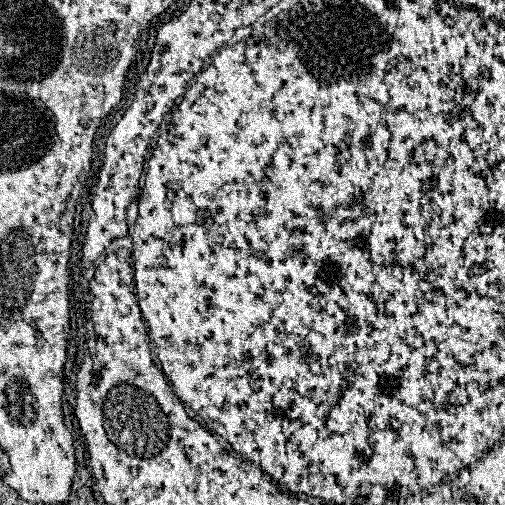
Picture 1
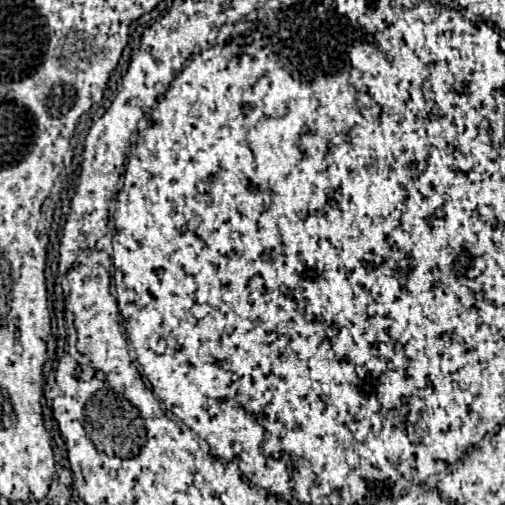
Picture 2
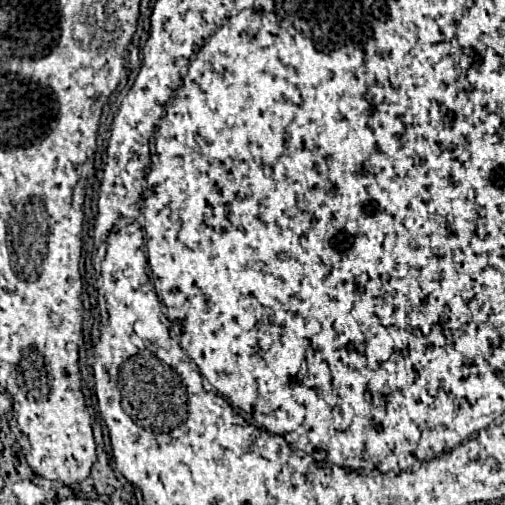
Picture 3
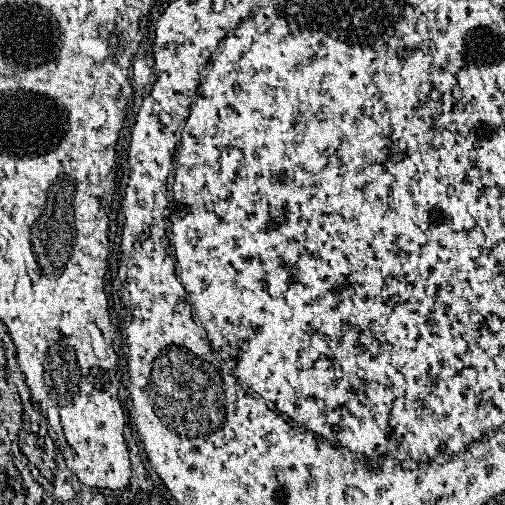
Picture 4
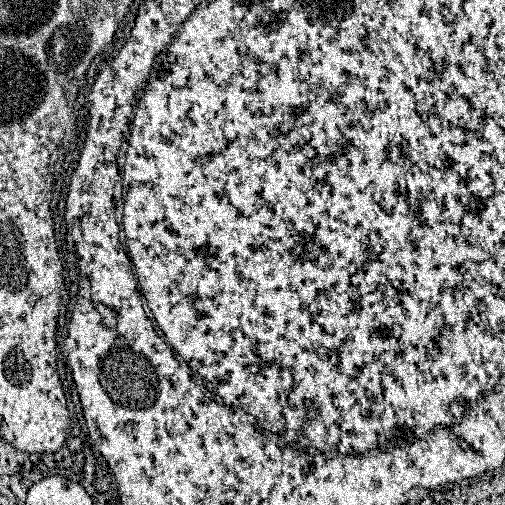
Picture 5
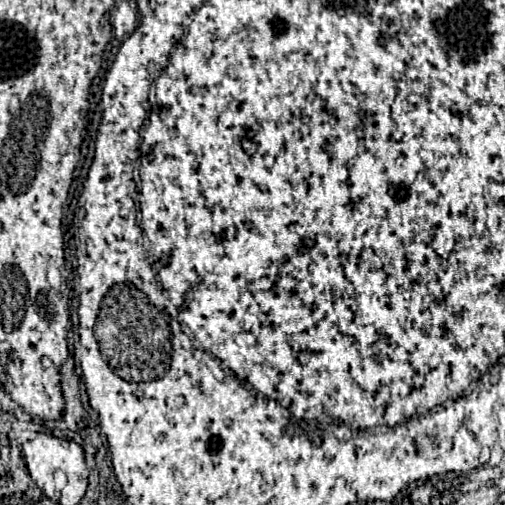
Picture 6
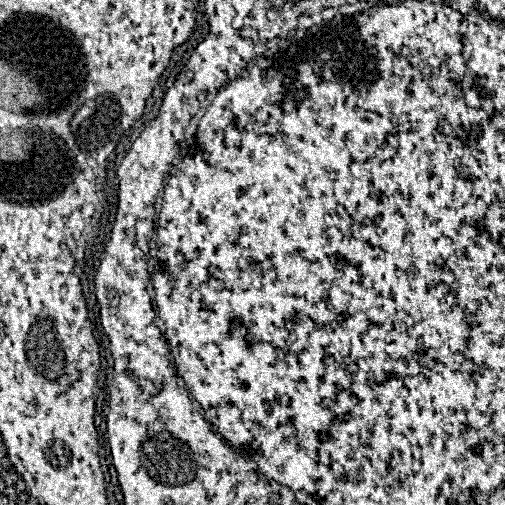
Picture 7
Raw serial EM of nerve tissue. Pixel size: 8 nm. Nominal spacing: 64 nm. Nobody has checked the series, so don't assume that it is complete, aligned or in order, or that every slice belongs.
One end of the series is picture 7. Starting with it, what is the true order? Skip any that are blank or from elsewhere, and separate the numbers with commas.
7, 5, 2, 1, 3, 4, 6

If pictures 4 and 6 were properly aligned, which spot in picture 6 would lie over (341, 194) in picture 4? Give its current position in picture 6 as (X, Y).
(309, 159)

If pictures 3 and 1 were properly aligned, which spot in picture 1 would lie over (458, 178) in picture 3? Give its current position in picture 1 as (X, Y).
(449, 214)

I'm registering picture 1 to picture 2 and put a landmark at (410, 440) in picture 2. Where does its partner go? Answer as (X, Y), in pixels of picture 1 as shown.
(431, 440)

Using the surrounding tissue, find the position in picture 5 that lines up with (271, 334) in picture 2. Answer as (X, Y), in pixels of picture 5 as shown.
(284, 281)

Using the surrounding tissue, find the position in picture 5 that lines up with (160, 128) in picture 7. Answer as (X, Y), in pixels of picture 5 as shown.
(131, 52)

